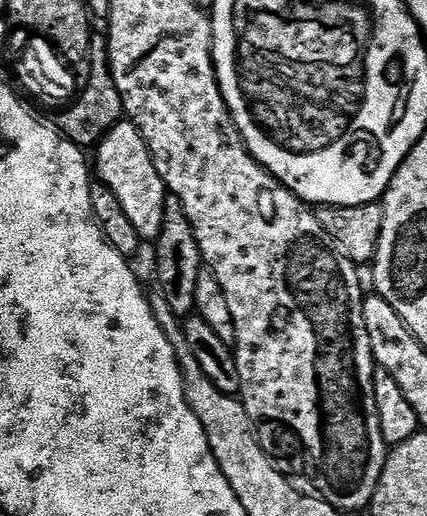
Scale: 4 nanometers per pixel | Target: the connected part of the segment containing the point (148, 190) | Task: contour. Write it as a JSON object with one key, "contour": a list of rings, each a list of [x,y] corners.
{"contour":[[[120,121],[99,140],[93,154],[93,171],[98,182],[109,185],[109,189],[117,193],[117,201],[121,201],[121,209],[125,209],[129,221],[133,221],[133,229],[137,229],[140,240],[158,239],[169,192],[161,181],[161,173],[157,173],[157,165],[153,165],[145,137],[141,137],[141,133],[131,122]]]}

